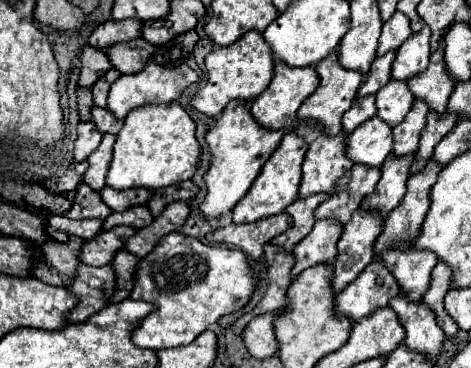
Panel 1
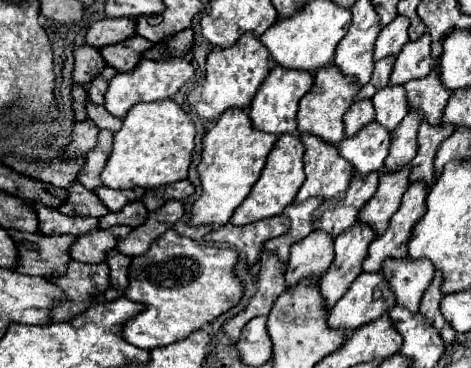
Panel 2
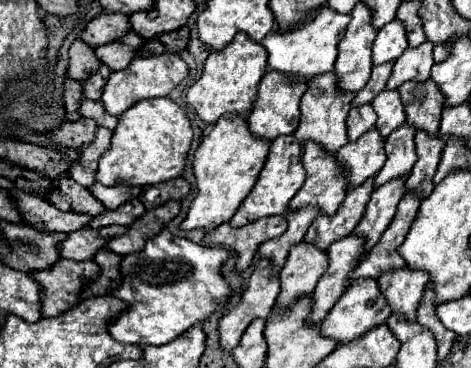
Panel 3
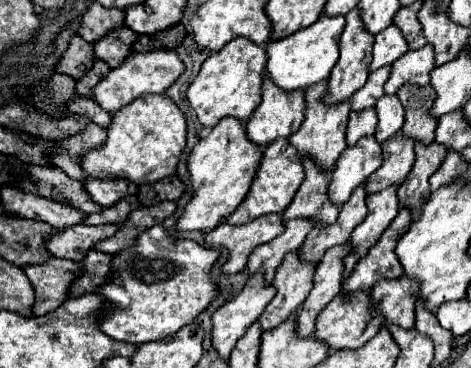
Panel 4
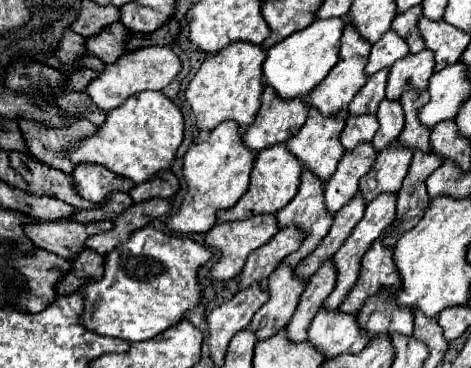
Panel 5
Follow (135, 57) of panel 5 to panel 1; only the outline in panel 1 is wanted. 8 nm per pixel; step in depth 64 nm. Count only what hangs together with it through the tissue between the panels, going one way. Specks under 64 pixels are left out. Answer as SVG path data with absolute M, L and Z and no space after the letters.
M148 62L142 72L128 74L128 76L124 74L112 84L110 94L108 94L108 110L118 120L124 120L128 116L128 112L138 108L138 106L162 104L162 102L178 102L180 94L194 82L198 82L198 74L186 64L180 64L176 68L166 68L166 66L158 66L154 62Z

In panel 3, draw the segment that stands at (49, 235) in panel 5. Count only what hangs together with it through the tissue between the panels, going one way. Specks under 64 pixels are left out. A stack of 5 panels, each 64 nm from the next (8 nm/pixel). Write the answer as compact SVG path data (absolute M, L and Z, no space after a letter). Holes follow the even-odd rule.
M86 226L82 230L68 234L68 238L60 244L60 254L62 258L70 258L70 260L92 260L96 252L104 248L102 244L106 240L112 240L124 234L126 230L128 230L126 226L108 226L100 230L92 230ZM94 244L100 244L100 246L94 246Z

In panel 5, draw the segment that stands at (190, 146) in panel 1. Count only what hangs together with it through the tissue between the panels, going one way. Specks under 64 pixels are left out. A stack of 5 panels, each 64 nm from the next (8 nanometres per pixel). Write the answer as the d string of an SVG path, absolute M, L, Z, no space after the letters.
M140 92L130 96L122 106L106 114L106 122L98 132L82 140L68 152L74 164L100 164L118 176L126 176L140 184L156 176L160 170L170 170L176 150L184 140L182 112L162 92Z

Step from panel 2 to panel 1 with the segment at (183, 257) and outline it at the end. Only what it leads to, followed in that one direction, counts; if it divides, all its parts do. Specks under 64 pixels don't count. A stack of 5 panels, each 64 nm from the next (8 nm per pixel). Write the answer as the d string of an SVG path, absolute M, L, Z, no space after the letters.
M170 232L146 258L142 258L136 270L130 298L150 302L158 306L158 310L142 320L142 326L132 334L132 342L150 350L186 346L222 316L244 308L250 302L256 284L258 274L250 268L244 252L208 246L198 238Z

